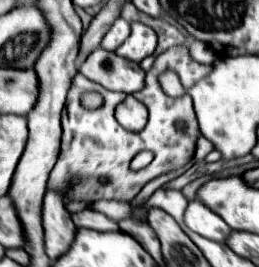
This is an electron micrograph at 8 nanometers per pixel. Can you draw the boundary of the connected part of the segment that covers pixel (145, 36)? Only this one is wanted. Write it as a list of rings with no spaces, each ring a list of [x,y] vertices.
[[[132,22],[130,28],[132,28],[132,34],[116,50],[116,54],[126,58],[126,60],[140,62],[140,60],[144,60],[146,56],[150,56],[154,52],[154,48],[156,48],[156,36],[154,36],[152,28],[148,28],[146,24],[140,24],[140,22]]]

